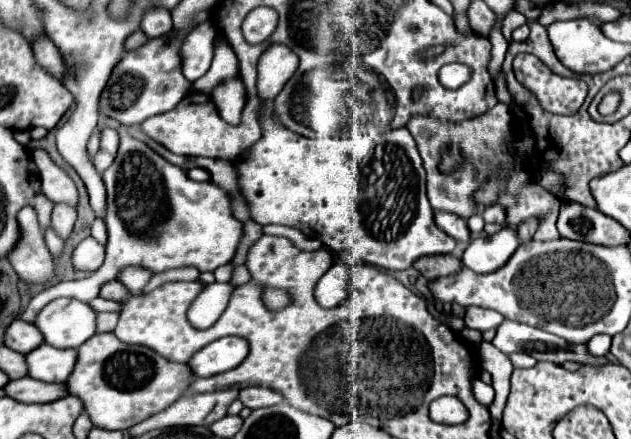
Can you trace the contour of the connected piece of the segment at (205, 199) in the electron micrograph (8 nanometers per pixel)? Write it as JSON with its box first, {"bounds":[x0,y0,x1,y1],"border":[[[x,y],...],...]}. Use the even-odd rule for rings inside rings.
{"bounds":[21,126,243,322],"border":[[[119,126],[119,152],[115,162],[103,172],[107,186],[107,250],[103,266],[83,280],[59,282],[35,298],[21,314],[25,322],[33,322],[37,312],[55,298],[93,300],[103,282],[115,280],[123,266],[145,266],[151,272],[163,272],[179,266],[195,266],[201,272],[231,262],[235,256],[243,224],[233,218],[227,194],[213,182],[195,182],[179,166],[169,164],[147,144],[129,134],[127,126]]]}

